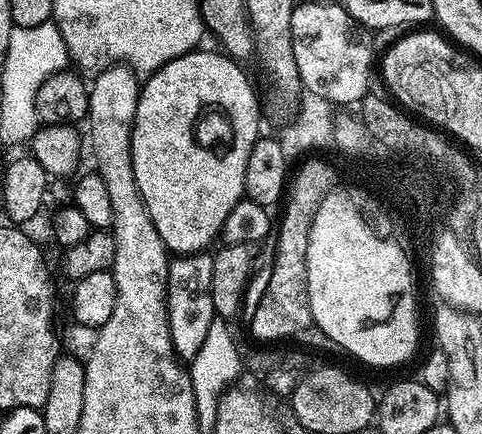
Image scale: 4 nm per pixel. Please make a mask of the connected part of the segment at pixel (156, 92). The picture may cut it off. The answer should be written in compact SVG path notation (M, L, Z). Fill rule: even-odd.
M194 51L184 53L179 59L171 59L163 67L159 67L155 72L148 74L141 85L141 94L137 100L137 110L133 120L133 134L131 135L131 159L133 160L133 170L135 171L135 183L141 192L143 203L155 223L155 229L159 231L159 239L163 239L166 249L173 255L184 255L186 253L200 253L208 250L209 244L218 240L223 223L227 215L245 197L245 172L247 171L247 155L251 155L251 147L257 142L261 121L263 122L263 109L259 104L259 93L249 82L249 77L240 69L238 62L224 52L201 53Z

